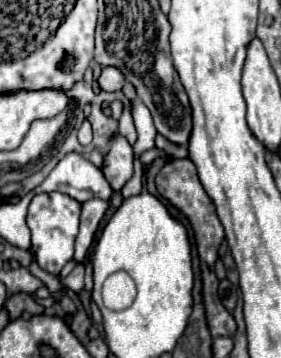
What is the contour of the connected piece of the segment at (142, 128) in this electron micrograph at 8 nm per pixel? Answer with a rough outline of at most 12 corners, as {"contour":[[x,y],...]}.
{"contour":[[131,101],[135,153],[153,149],[157,129],[145,103]]}

